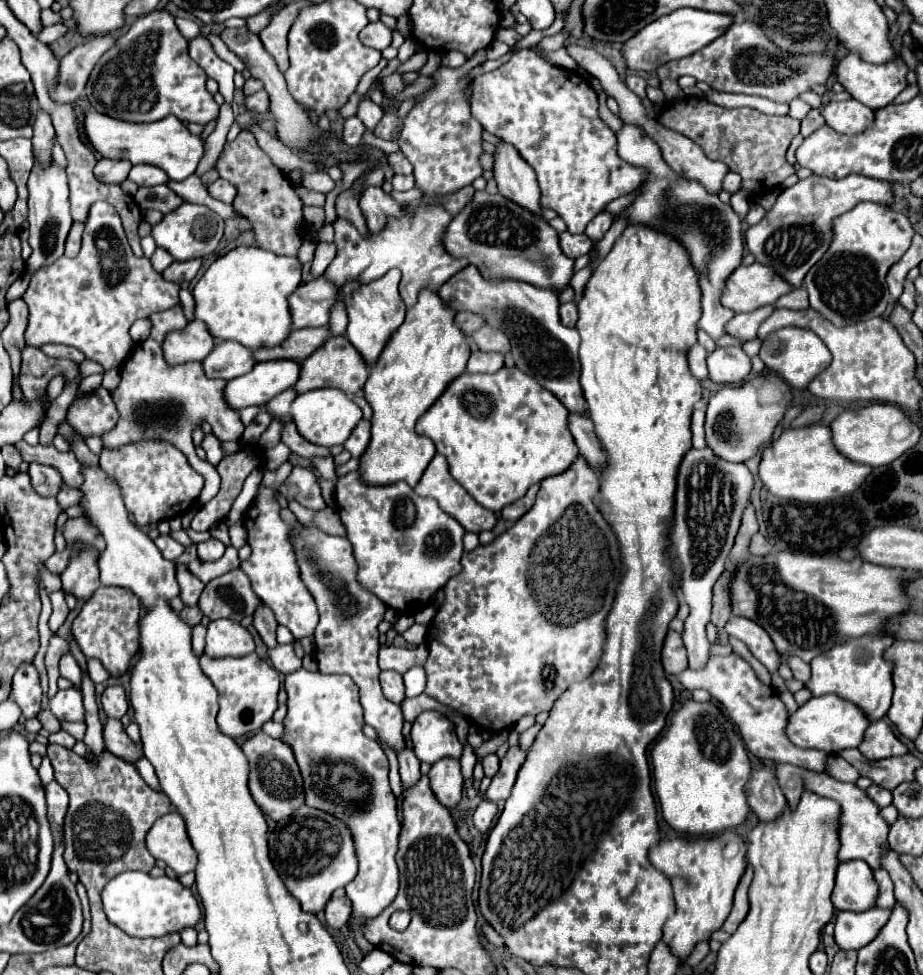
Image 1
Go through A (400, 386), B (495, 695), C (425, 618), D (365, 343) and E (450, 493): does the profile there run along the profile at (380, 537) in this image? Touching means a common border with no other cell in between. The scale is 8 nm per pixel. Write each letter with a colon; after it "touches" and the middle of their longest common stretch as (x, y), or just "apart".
A: touches (382, 484)
B: touches (457, 572)
C: touches (422, 607)
D: apart
E: touches (440, 508)

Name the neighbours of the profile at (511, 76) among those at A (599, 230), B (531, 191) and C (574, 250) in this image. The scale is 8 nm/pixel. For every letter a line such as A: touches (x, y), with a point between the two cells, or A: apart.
A: touches (591, 220)
B: touches (529, 165)
C: touches (575, 233)

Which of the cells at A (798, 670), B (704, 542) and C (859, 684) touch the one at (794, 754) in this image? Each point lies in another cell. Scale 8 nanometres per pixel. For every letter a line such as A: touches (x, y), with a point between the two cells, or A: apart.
A: apart
B: touches (703, 666)
C: apart

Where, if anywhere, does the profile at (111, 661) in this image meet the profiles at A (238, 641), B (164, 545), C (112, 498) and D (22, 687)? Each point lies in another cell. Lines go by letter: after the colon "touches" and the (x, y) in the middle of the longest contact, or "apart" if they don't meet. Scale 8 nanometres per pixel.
A: apart
B: apart
C: touches (125, 588)
D: apart

